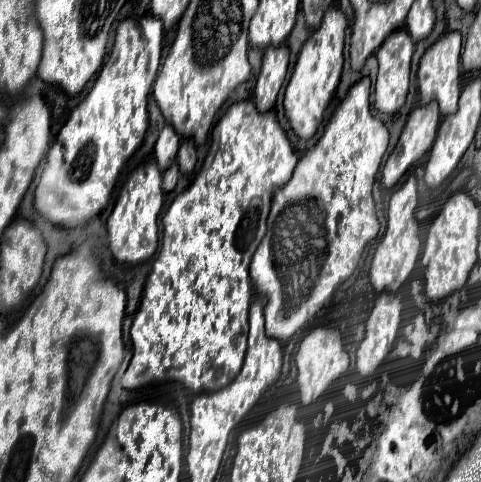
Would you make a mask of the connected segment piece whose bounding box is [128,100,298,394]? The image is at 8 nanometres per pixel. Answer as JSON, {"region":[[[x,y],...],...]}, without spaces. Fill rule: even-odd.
{"region":[[[252,100],[232,104],[218,120],[202,170],[194,182],[176,196],[162,218],[162,246],[146,280],[144,296],[132,324],[134,356],[128,368],[130,372],[138,376],[150,372],[166,374],[170,380],[182,382],[196,394],[220,390],[236,378],[246,354],[248,308],[252,302],[248,264],[266,234],[272,192],[290,180],[296,162],[298,156],[278,124],[276,114],[258,112]]]}

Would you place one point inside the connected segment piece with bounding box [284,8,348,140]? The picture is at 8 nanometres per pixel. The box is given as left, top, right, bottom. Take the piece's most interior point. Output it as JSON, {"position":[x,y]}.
{"position":[317,73]}

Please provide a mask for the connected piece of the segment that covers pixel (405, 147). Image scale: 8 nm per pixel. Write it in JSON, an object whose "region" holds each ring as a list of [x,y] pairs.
{"region":[[[436,102],[418,106],[408,116],[400,140],[384,164],[382,170],[384,188],[392,188],[404,176],[404,172],[432,148],[438,124],[440,124],[440,112]]]}

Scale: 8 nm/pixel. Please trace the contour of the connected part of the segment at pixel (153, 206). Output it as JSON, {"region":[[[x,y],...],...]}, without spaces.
{"region":[[[148,162],[134,170],[126,184],[120,190],[116,206],[108,218],[108,236],[106,246],[116,262],[138,264],[148,260],[158,248],[158,214],[164,202],[162,192],[162,172],[156,168],[156,162]]]}

